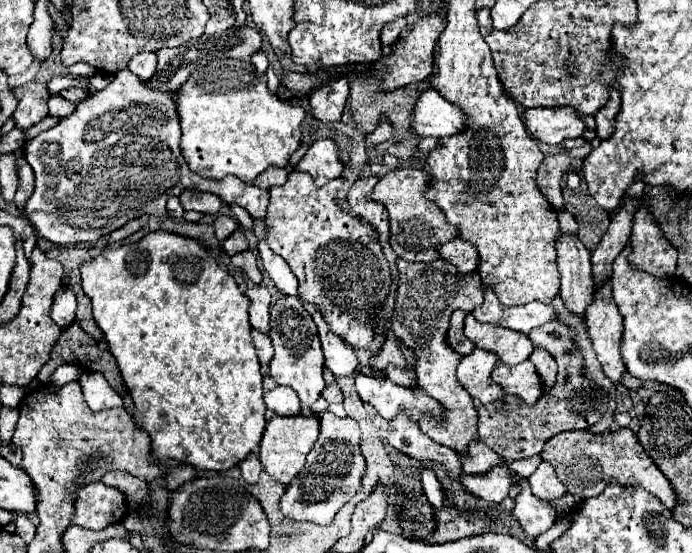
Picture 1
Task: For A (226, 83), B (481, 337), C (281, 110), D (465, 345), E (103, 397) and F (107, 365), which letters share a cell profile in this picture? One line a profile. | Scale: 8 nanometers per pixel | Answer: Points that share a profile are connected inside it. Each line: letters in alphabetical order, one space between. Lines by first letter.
A C
B
D
E
F

